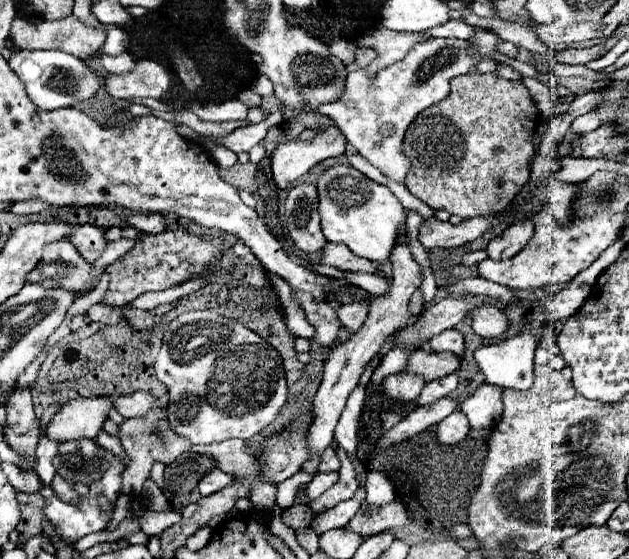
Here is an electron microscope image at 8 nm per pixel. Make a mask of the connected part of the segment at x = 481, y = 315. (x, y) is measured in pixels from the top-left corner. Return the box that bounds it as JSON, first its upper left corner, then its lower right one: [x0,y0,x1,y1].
[472,305,508,337]

